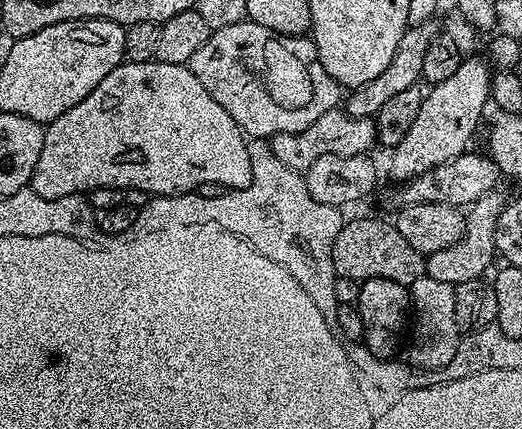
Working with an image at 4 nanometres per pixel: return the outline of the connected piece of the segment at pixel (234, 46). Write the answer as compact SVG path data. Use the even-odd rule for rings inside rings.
M246 20L212 31L207 44L191 56L187 65L249 138L269 140L275 134L299 132L338 105L338 84L319 64L309 36L289 38Z

